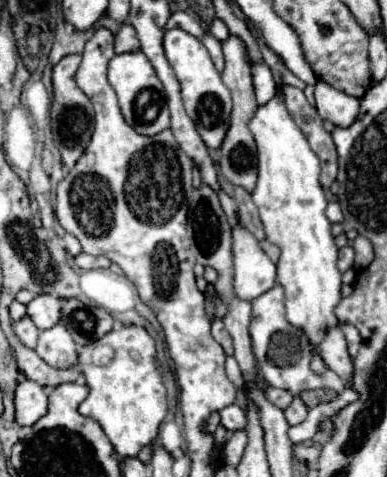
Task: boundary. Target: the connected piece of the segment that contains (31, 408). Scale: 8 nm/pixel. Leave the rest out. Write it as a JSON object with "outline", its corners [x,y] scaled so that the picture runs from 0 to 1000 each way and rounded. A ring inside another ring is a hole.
{"outline":[[[57,797],[41,813],[41,881],[57,893],[88,893],[124,864],[124,830],[88,797]]]}

